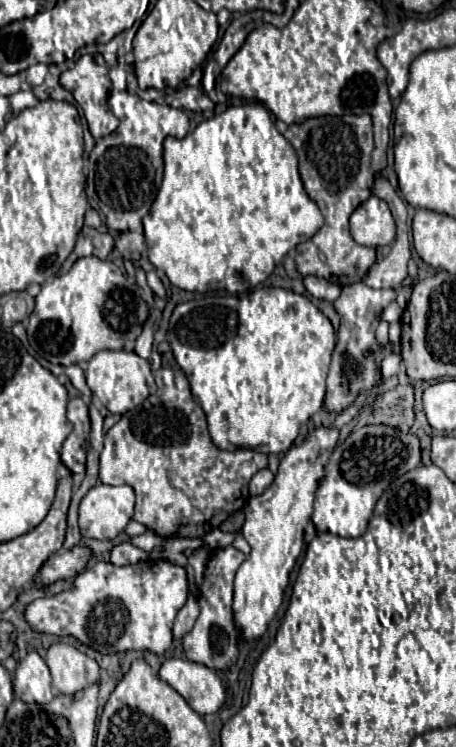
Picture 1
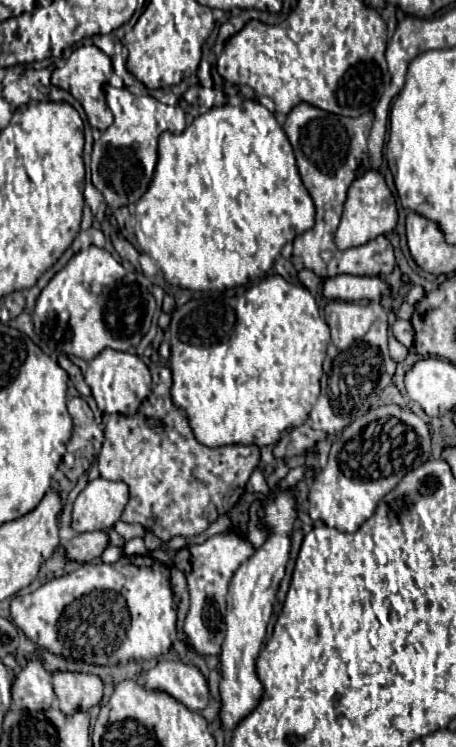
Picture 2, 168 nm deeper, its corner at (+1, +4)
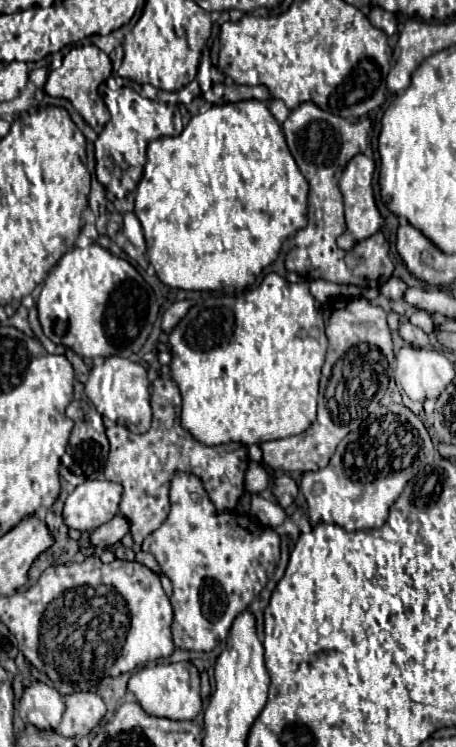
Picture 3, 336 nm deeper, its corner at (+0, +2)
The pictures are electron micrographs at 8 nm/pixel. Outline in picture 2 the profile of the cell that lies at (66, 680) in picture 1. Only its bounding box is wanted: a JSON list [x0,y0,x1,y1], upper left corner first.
[53,673,103,715]

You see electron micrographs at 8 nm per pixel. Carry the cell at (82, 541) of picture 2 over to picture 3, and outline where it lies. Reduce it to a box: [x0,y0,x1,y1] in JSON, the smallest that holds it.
[90,515,128,547]

